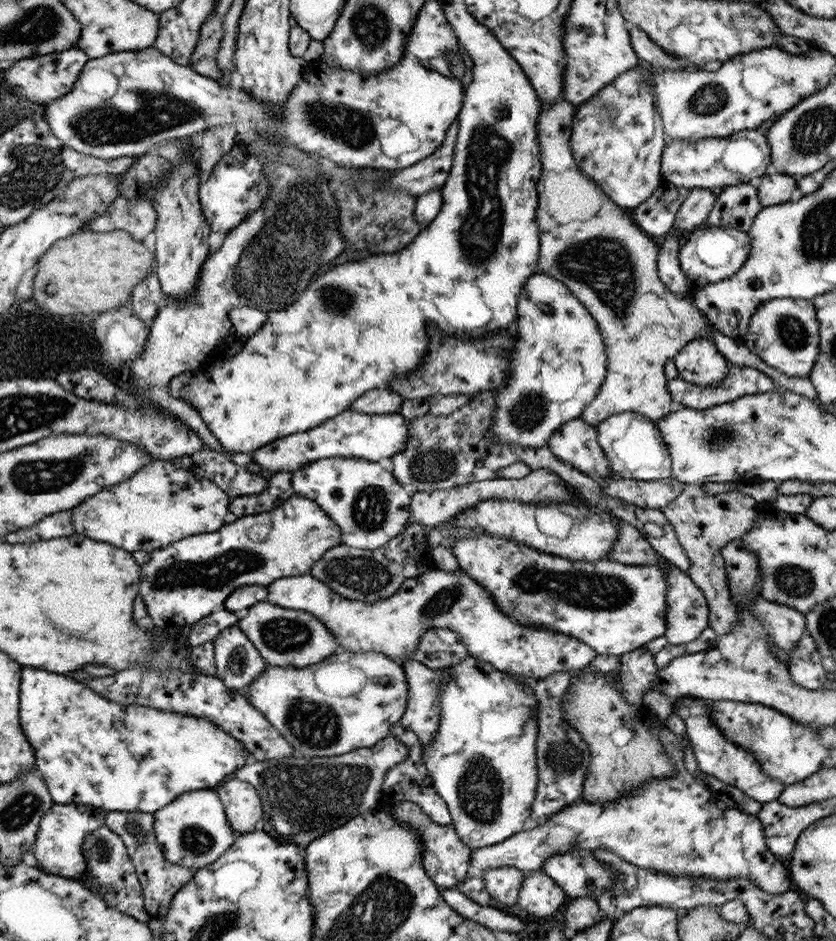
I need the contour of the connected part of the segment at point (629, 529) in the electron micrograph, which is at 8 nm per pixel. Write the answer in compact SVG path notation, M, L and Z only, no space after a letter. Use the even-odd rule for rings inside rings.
M618 522L616 539L608 552L611 561L627 565L651 565L656 556L643 534L630 524Z

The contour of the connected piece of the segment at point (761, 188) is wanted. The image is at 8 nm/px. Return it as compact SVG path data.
M766 170L754 184L760 204L770 207L789 201L797 187L797 178Z

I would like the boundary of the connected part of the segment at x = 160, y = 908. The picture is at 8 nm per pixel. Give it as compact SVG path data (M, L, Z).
M111 811L104 816L104 825L122 841L129 861L135 868L135 875L141 887L143 907L151 918L163 918L169 910L169 904L176 890L187 884L193 872L165 860L161 846L155 841L153 819L148 813Z

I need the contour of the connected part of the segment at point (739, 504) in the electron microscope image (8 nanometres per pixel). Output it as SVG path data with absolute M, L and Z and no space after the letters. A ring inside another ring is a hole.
M684 484L679 496L662 510L665 518L672 524L677 542L687 555L690 565L685 573L705 597L708 627L717 636L724 635L740 621L738 612L730 601L720 550L730 540L741 539L751 530L751 524L759 513L757 504L753 498L737 490L713 495L703 492L700 485Z

